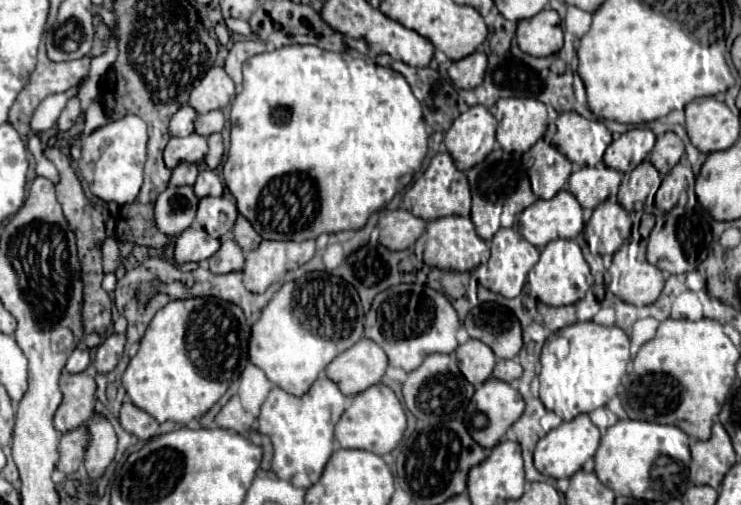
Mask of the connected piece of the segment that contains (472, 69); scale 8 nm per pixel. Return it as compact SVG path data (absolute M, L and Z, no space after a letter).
M476 51L460 61L452 61L452 65L448 67L448 75L456 87L474 89L484 81L486 67L488 67L488 55Z

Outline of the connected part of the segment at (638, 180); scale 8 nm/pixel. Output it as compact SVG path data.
M648 159L642 161L632 173L624 175L624 181L622 181L620 193L618 193L618 203L628 213L642 211L650 189L658 187L660 181L662 181L660 173L654 169L654 165Z

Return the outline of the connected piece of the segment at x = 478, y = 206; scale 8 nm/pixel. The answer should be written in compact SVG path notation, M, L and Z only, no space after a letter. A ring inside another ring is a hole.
M496 147L466 175L472 187L472 223L476 225L476 233L486 241L490 241L500 227L519 229L518 218L521 212L539 199L530 189L526 167L522 165L520 157L508 155L500 147Z

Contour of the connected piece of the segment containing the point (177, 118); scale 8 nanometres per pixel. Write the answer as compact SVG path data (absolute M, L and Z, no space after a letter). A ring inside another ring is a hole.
M190 105L180 107L172 115L172 119L170 119L170 135L186 137L186 135L194 133L194 121L196 121L196 117L198 117L198 113Z

